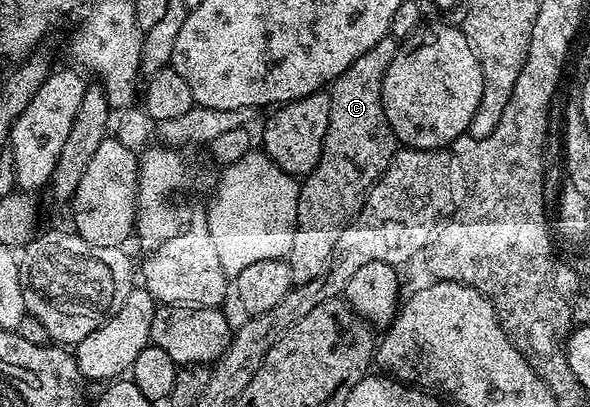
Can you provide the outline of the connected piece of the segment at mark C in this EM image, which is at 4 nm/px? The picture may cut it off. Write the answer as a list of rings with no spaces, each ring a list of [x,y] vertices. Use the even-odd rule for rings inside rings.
[[[387,35],[372,50],[360,54],[344,74],[335,78],[330,94],[330,121],[328,134],[324,138],[324,146],[320,154],[320,162],[310,175],[301,181],[298,190],[298,209],[296,210],[296,226],[292,234],[292,250],[288,257],[290,273],[295,285],[308,282],[312,278],[320,278],[332,262],[332,250],[336,250],[336,241],[340,234],[354,221],[354,215],[362,209],[362,203],[370,192],[370,187],[386,172],[394,153],[399,151],[400,145],[394,139],[394,131],[390,128],[388,118],[384,114],[382,105],[382,79],[396,54],[399,41]]]

